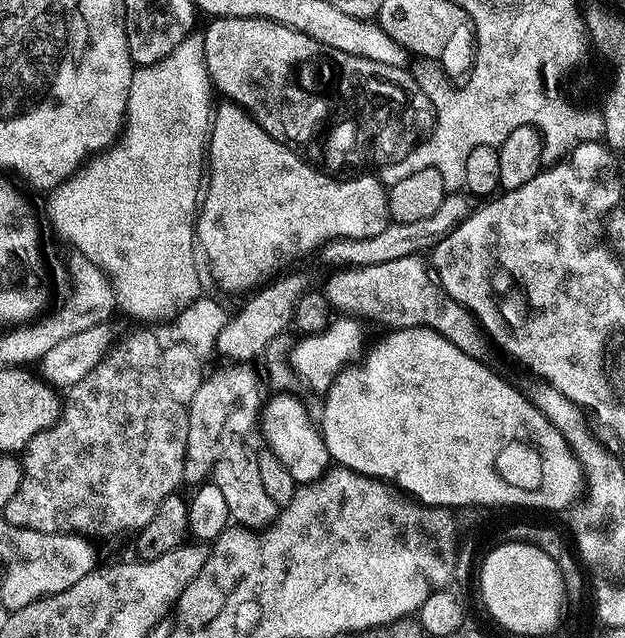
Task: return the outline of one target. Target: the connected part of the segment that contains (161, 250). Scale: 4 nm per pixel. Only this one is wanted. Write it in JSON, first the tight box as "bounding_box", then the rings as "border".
{"bounding_box":[46,32,212,323],"border":[[[192,32],[189,37],[174,49],[173,53],[164,60],[152,66],[140,66],[135,69],[132,76],[132,88],[128,92],[126,105],[126,124],[124,133],[109,150],[93,157],[81,170],[73,175],[67,182],[62,182],[56,189],[49,191],[46,202],[46,218],[50,226],[66,242],[74,245],[77,253],[83,254],[92,264],[101,266],[106,271],[110,282],[114,285],[114,297],[120,310],[131,314],[134,318],[144,318],[145,323],[150,321],[174,319],[177,314],[196,301],[203,293],[202,278],[198,275],[198,266],[194,263],[194,250],[196,254],[196,223],[200,209],[200,195],[204,190],[204,163],[208,158],[208,139],[210,137],[210,123],[212,121],[212,105],[210,106],[212,87],[208,68],[204,61],[204,40],[202,34]]]}

